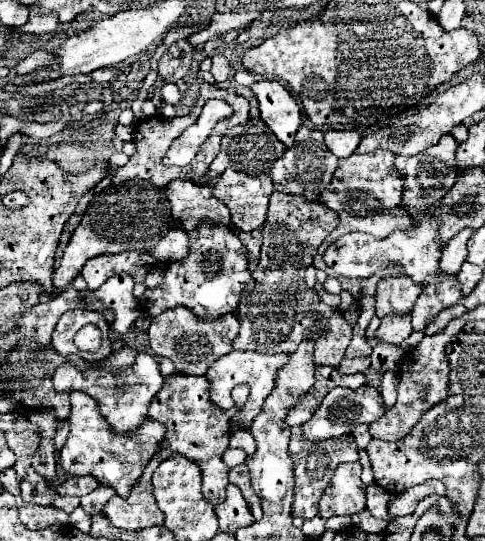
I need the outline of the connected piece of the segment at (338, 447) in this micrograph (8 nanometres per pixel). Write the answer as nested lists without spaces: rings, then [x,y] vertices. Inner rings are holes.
[[[299,427],[291,429],[291,443],[289,443],[289,455],[293,459],[293,469],[295,469],[295,495],[293,495],[293,505],[291,505],[291,515],[293,517],[303,517],[303,519],[313,519],[319,509],[319,499],[323,495],[323,489],[329,485],[337,465],[345,461],[357,461],[357,443],[353,435],[345,437],[335,437],[335,439],[325,439],[321,443],[309,443]]]

